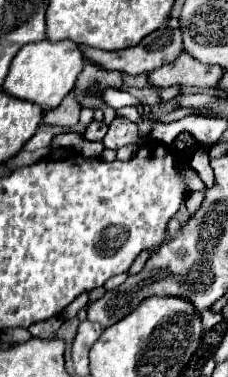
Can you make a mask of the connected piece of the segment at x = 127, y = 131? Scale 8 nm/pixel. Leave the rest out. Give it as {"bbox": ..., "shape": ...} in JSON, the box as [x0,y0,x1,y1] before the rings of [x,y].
{"bbox":[102,117,148,150],"shape":[[[115,117],[109,125],[108,132],[102,140],[105,148],[118,150],[131,143],[131,138],[137,138],[140,147],[146,143],[148,137],[144,137],[138,130],[136,123],[123,117]]]}

